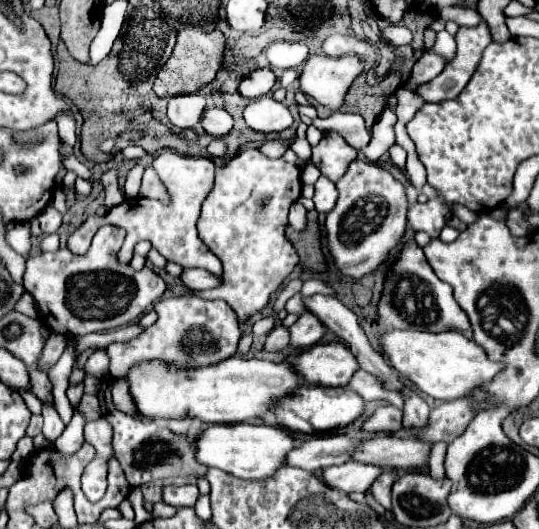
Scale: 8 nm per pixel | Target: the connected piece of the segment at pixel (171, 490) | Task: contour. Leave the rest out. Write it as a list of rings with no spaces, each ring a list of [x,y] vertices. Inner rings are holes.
[[[165,484],[163,486],[163,502],[179,508],[179,506],[195,506],[199,490],[195,484]]]

